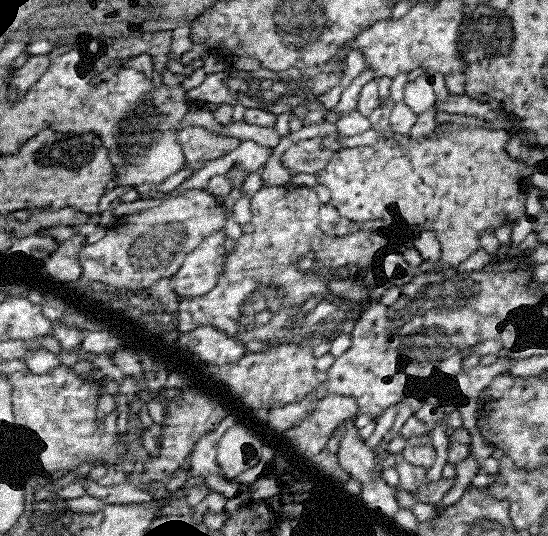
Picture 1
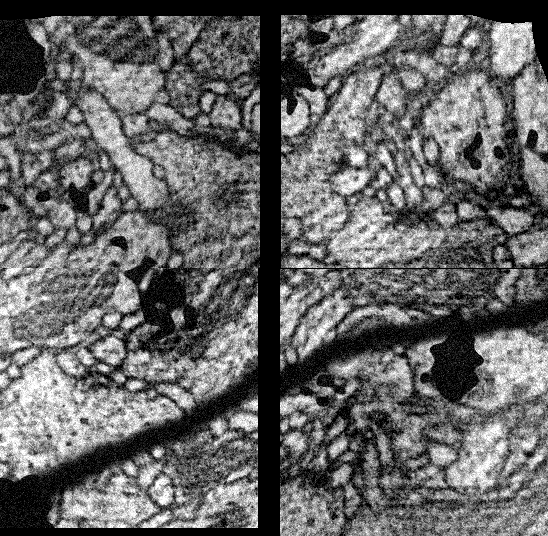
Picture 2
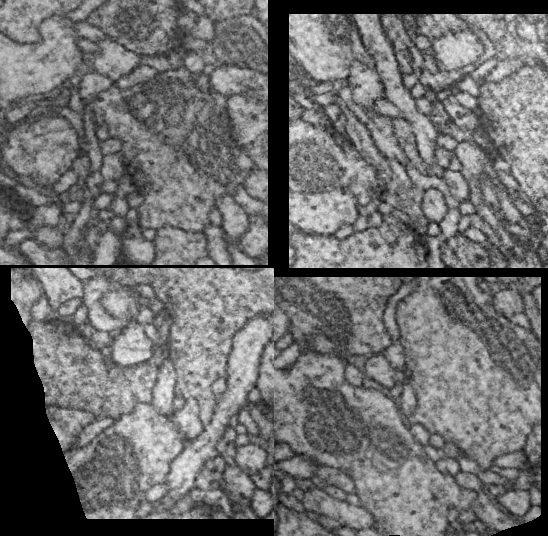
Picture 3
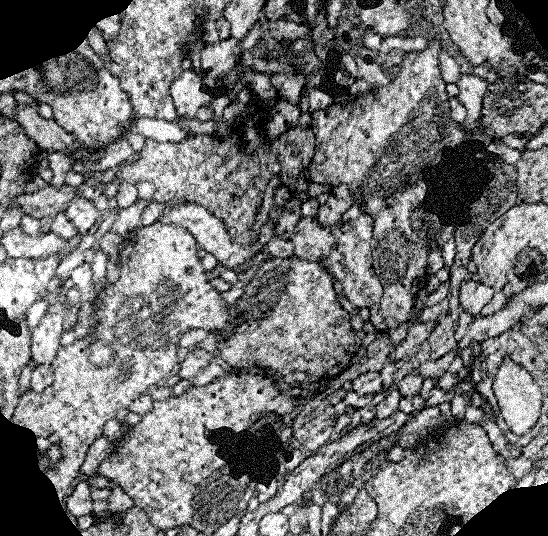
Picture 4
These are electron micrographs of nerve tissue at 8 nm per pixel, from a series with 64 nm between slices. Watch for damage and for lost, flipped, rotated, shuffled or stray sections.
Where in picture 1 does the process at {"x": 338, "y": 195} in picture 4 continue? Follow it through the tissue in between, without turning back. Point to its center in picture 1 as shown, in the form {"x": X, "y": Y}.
{"x": 211, "y": 347}

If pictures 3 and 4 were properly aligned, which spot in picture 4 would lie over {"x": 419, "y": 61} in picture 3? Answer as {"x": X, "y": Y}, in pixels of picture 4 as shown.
{"x": 500, "y": 359}

